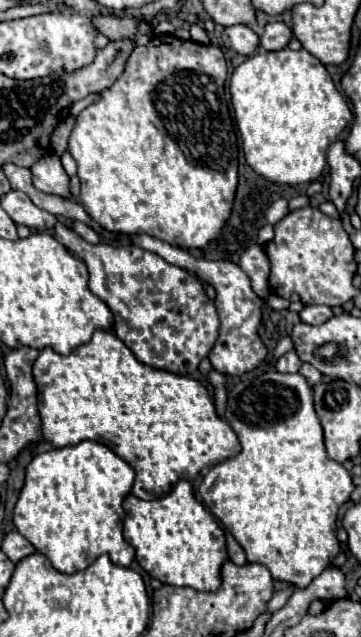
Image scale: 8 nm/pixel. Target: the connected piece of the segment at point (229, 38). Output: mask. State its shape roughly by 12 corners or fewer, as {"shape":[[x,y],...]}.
{"shape":[[243,24],[225,28],[223,46],[245,56],[259,46],[259,36]]}

